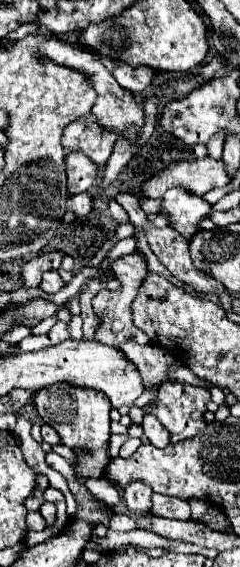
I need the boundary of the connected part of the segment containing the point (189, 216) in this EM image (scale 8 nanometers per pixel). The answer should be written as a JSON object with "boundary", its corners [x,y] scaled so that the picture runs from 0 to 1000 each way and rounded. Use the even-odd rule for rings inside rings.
{"boundary":[[[771,330],[704,333],[679,344],[671,365],[679,365],[671,376],[713,379],[704,397],[721,397],[771,422],[788,422],[821,407],[829,390],[854,386],[879,369],[879,362],[846,347],[804,344]]]}

